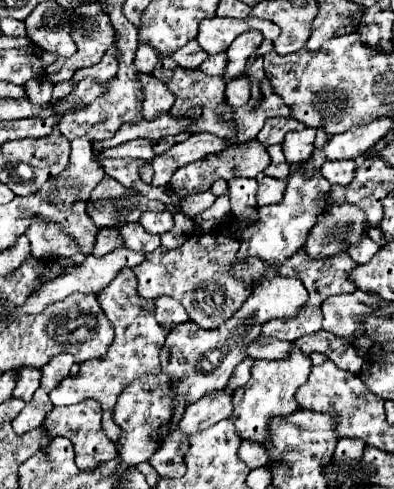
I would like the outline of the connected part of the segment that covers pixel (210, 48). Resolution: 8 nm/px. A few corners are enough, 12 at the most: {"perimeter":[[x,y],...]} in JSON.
{"perimeter":[[215,16],[201,22],[197,42],[207,54],[225,52],[247,30],[279,36],[269,20],[237,22]]}

